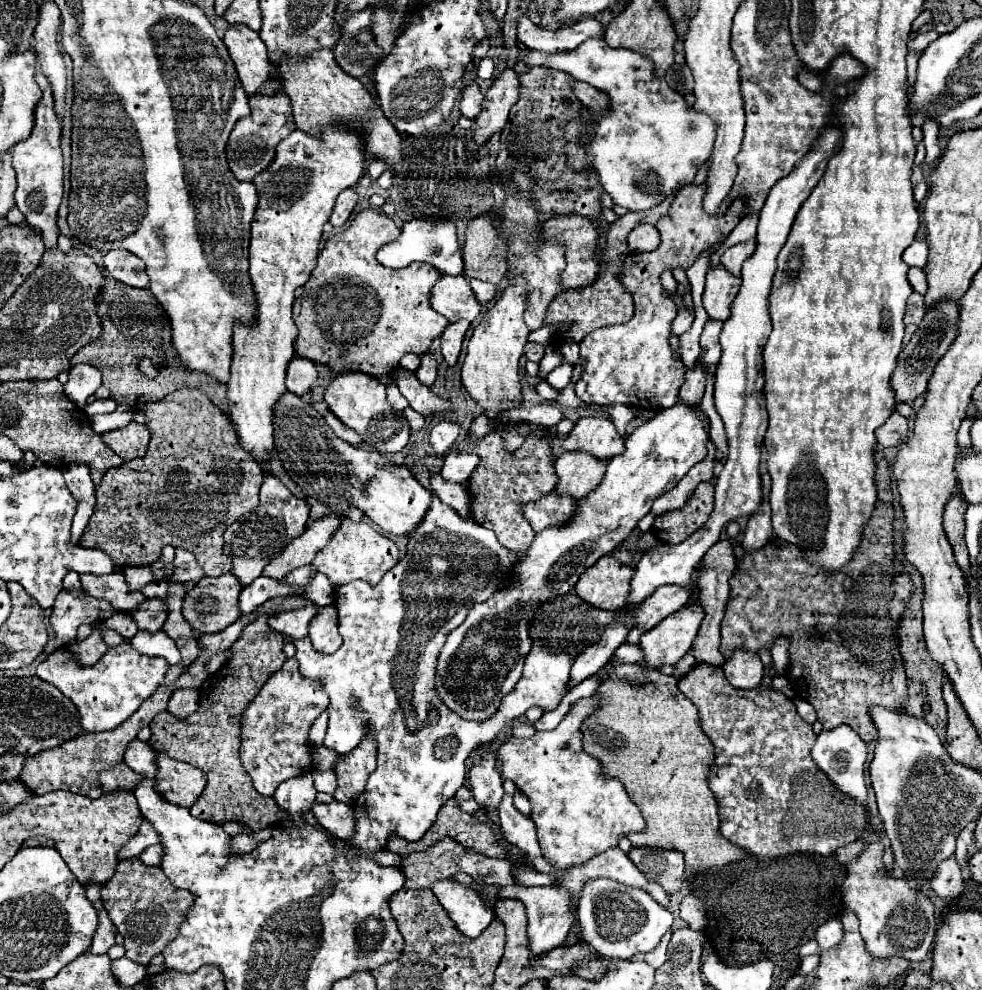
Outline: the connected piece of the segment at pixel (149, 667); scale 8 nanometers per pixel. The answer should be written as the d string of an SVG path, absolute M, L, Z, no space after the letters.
M122 643L118 647L110 647L92 667L80 667L66 653L54 651L38 665L36 675L58 687L78 705L84 731L102 733L124 723L142 705L142 701L146 701L150 693L162 685L168 667L170 665L162 657L142 655L130 643Z

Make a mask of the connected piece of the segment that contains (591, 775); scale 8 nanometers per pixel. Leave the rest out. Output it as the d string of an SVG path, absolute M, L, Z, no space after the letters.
M592 695L588 699L580 699L572 705L568 715L560 721L560 725L552 731L536 731L532 739L516 739L512 737L508 743L504 743L498 749L498 767L502 771L504 779L510 779L516 783L516 787L526 793L532 805L532 819L538 825L538 841L542 847L542 853L550 857L560 869L570 865L580 865L582 861L588 861L590 857L616 847L618 839L628 835L630 831L644 831L644 819L638 811L638 807L630 801L626 791L622 789L622 783L618 779L606 779L598 775L598 761L584 753L582 749L582 733L580 725L582 721L594 711L598 705L598 695Z

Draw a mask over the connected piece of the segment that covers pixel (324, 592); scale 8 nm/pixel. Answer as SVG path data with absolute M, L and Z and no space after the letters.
M316 573L312 583L298 585L298 597L306 597L320 607L334 603L332 591L334 591L334 587L330 585L330 581L326 581L326 575L322 575L322 573Z

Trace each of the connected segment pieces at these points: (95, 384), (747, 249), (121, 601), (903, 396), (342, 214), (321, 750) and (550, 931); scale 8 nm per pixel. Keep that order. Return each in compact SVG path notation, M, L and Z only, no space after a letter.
M74 365L68 371L68 381L64 383L64 393L78 407L86 405L86 399L102 385L102 375L92 365Z
M748 239L748 241L742 241L742 243L734 245L734 247L728 247L724 251L724 255L722 255L724 269L728 269L732 275L740 277L740 267L746 261L746 257L750 257L750 253L754 251L754 245L756 245L756 241Z
M84 573L84 575L80 575L80 581L92 597L110 601L118 611L134 609L146 599L140 591L132 591L128 587L124 575L120 575L120 573L114 573L114 575Z
M942 301L934 309L926 311L926 315L920 323L920 329L914 333L910 343L902 347L896 369L890 377L890 387L894 391L896 403L912 403L918 395L922 395L926 391L926 383L928 383L930 375L934 373L936 363L948 351L948 347L952 345L952 341L956 337L956 321L958 321L958 303L954 303L954 301Z
M344 189L344 191L338 195L338 199L336 199L336 205L334 205L332 215L330 215L330 223L332 223L334 227L342 227L342 225L348 221L350 213L354 211L356 201L358 201L356 191L354 191L354 189Z
M314 747L314 753L312 753L312 763L314 763L314 769L316 771L324 771L324 769L332 769L334 761L338 759L338 753L334 753L332 749L328 747Z
M508 885L501 887L498 897L520 899L526 905L528 913L528 937L530 937L530 951L534 953L546 953L566 939L574 925L574 913L572 913L572 895L564 887L522 887Z

